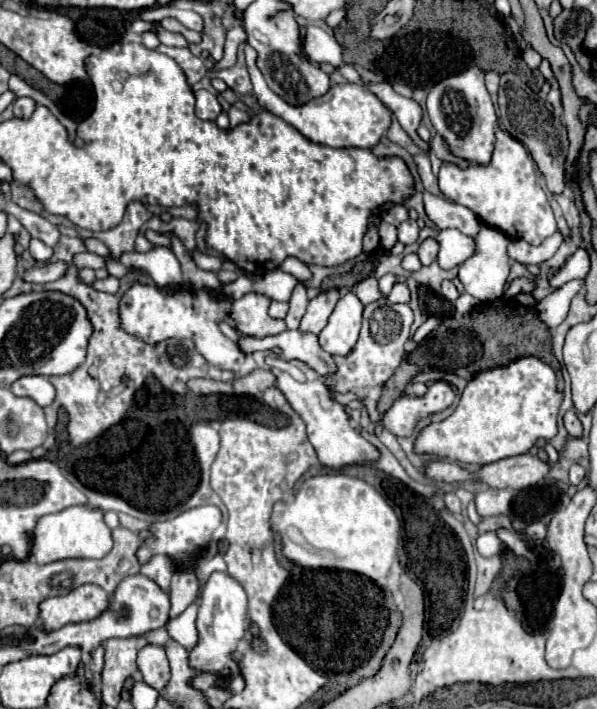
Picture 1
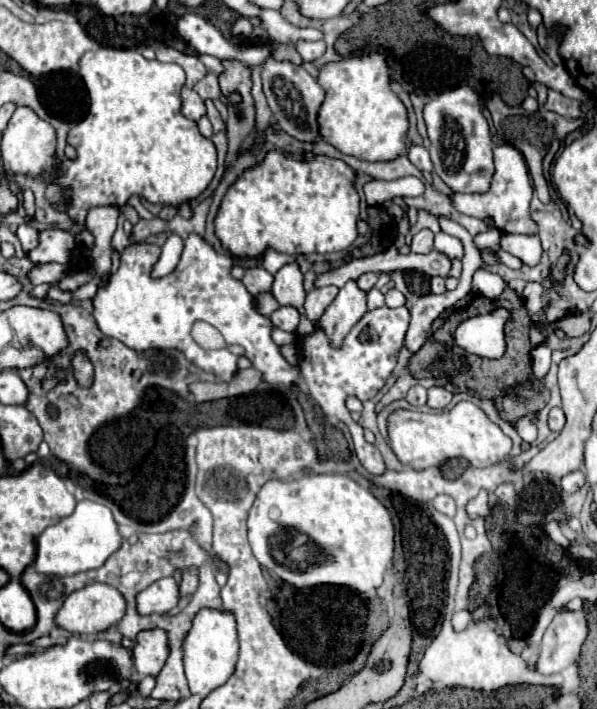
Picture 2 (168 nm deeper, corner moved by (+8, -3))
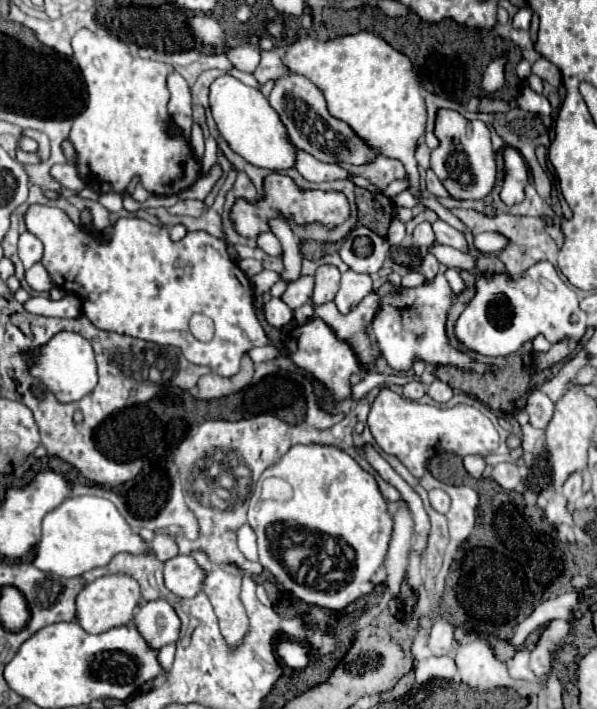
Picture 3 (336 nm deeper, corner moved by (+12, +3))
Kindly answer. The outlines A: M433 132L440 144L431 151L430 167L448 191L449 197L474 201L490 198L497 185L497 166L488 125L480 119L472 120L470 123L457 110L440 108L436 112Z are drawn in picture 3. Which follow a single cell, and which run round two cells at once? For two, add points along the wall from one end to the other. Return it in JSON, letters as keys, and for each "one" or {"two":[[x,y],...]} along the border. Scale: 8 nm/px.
{"A":"one"}

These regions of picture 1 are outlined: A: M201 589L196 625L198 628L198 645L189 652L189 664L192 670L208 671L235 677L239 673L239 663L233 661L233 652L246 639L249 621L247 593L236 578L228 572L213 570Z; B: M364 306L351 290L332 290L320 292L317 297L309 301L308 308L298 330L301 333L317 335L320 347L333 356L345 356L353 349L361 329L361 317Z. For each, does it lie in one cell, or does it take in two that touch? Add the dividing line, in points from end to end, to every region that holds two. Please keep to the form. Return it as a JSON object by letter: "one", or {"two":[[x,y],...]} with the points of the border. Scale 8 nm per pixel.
{"A":"one","B":{"two":[[341,291],[333,310],[329,314],[327,323],[317,336]]}}

